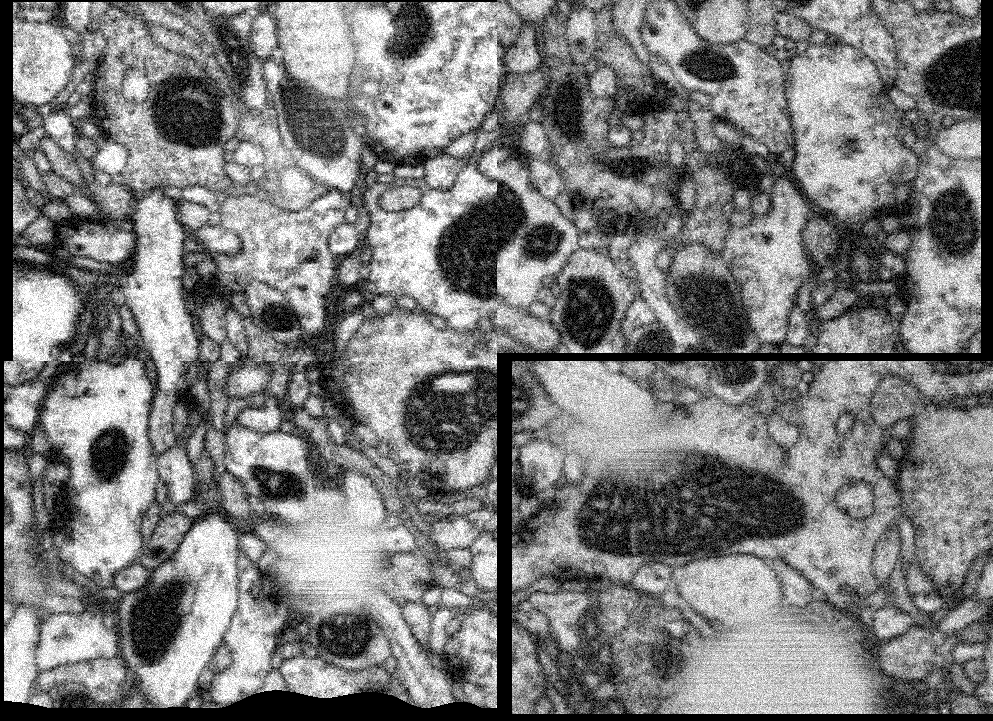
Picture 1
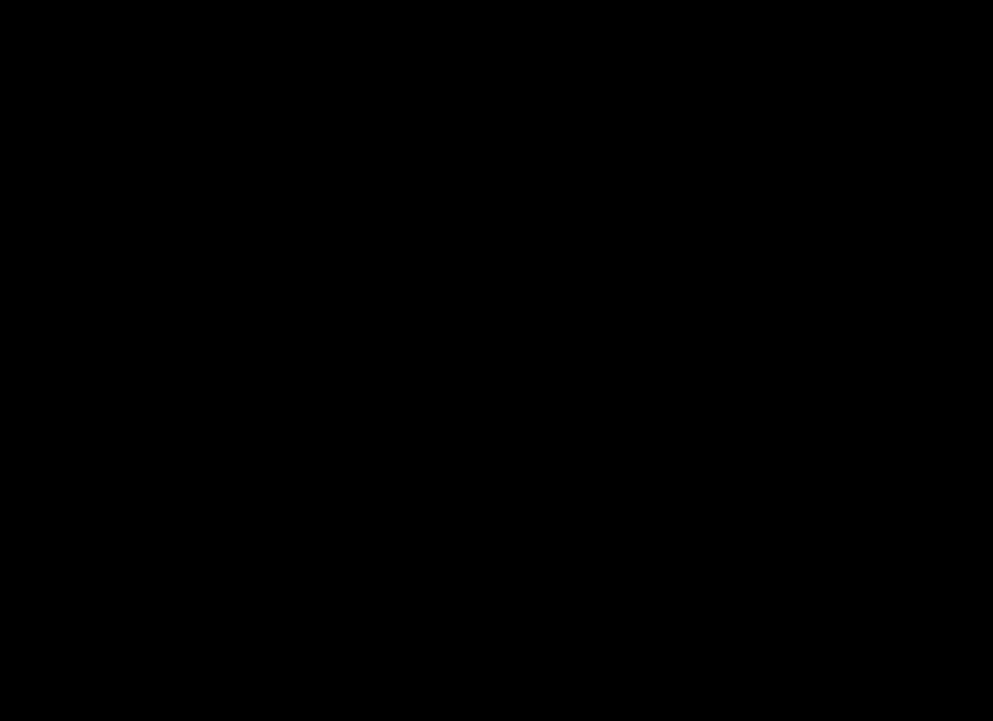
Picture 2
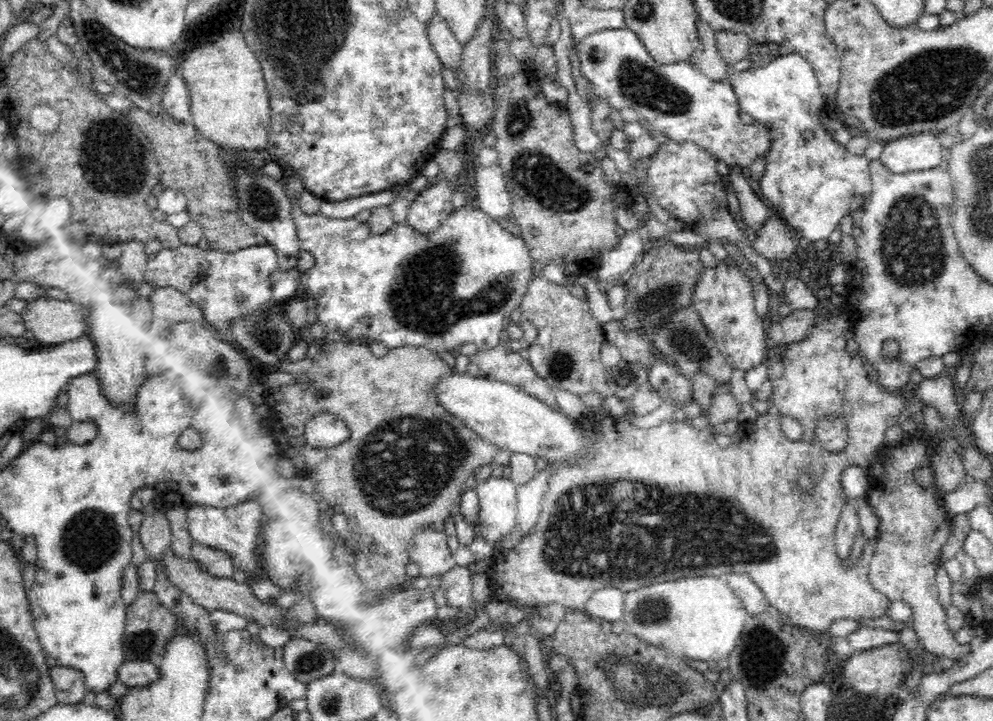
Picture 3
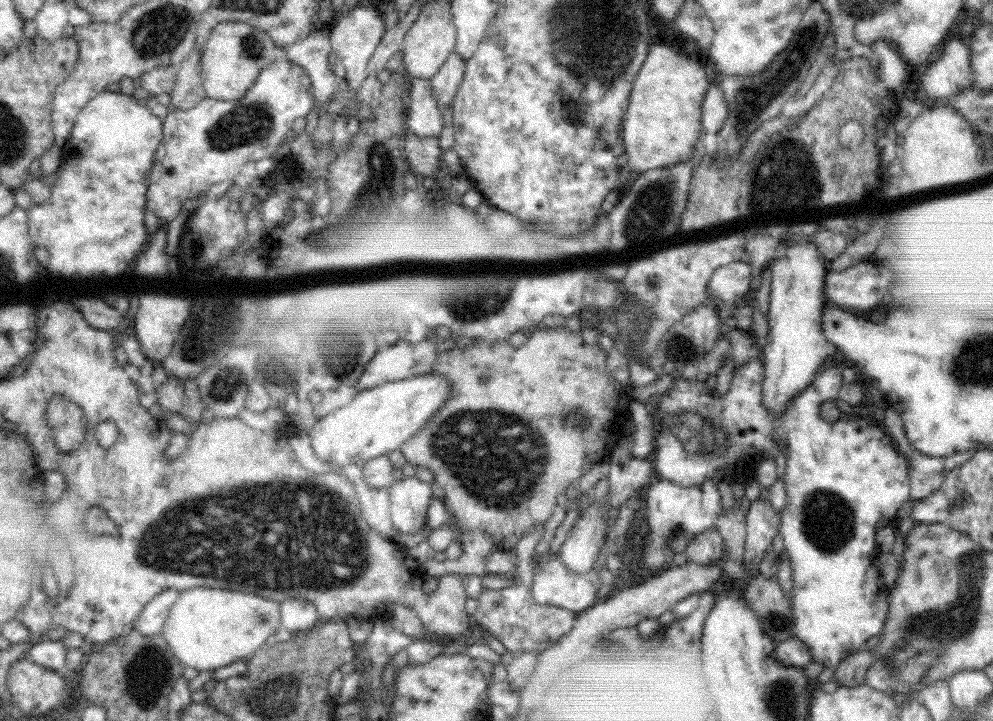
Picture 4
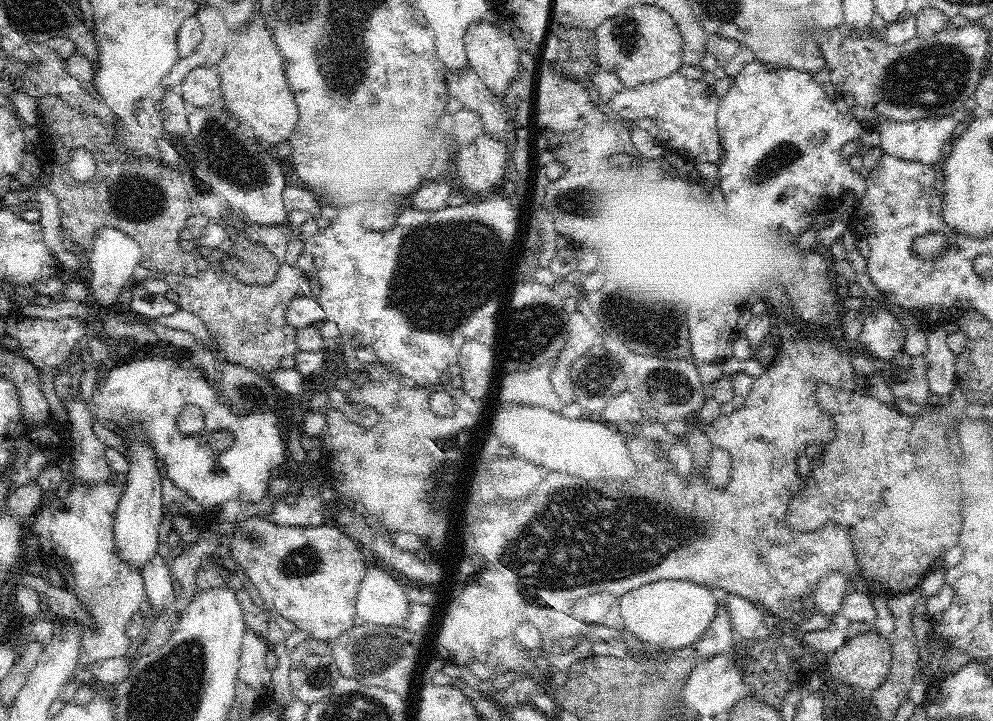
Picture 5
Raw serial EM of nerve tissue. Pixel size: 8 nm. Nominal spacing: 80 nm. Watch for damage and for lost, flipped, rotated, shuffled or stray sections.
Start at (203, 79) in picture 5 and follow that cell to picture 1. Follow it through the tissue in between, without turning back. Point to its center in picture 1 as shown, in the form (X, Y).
(264, 39)

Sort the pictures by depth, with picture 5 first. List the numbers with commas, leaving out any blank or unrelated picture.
5, 1, 4, 3

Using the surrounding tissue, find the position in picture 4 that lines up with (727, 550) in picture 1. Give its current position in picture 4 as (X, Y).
(222, 586)

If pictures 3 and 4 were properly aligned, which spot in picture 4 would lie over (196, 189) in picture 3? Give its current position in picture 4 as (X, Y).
(703, 216)

